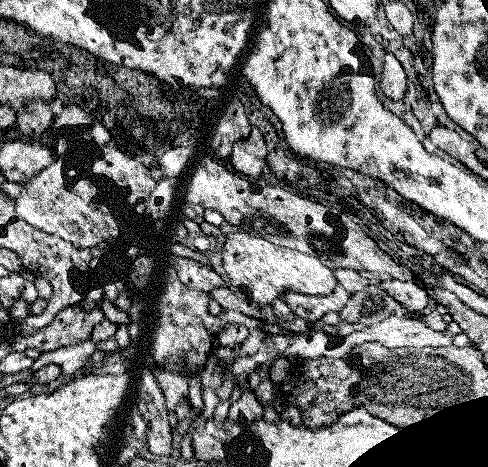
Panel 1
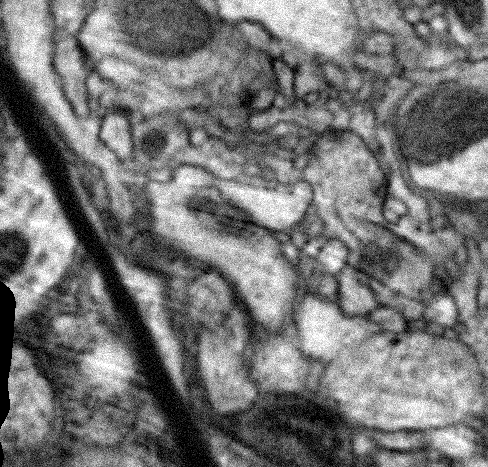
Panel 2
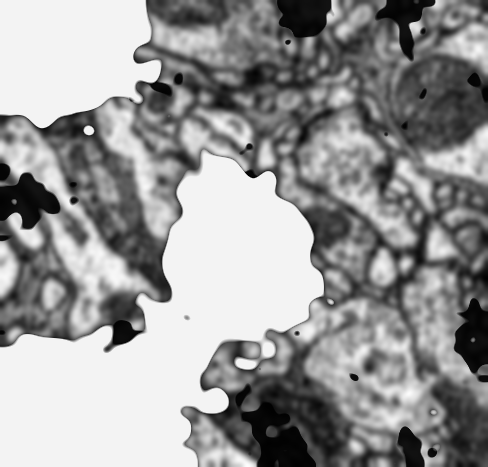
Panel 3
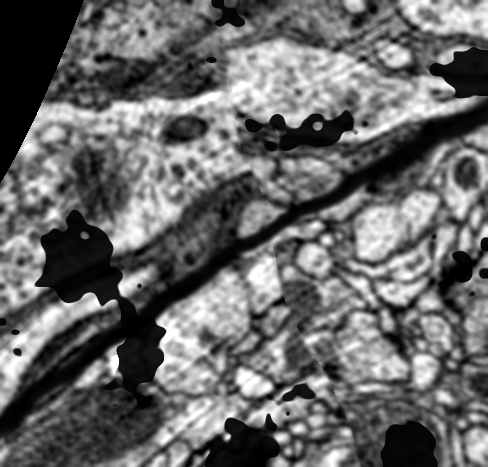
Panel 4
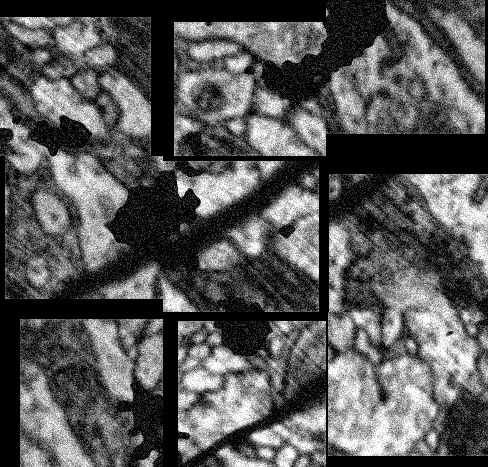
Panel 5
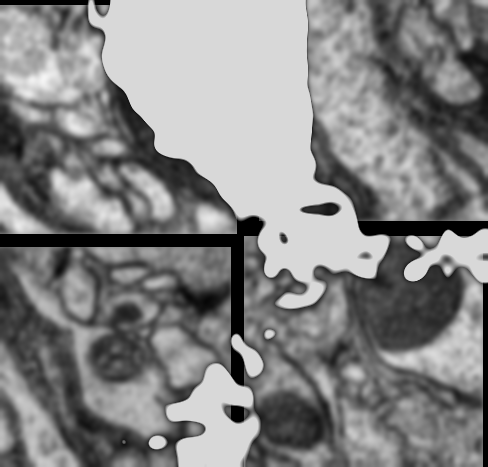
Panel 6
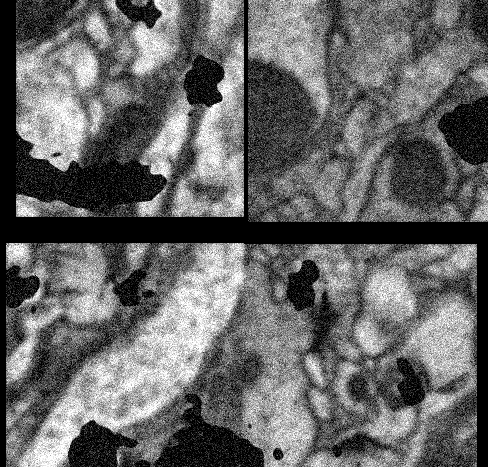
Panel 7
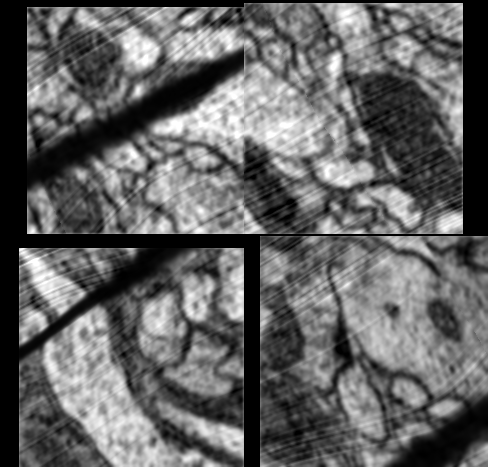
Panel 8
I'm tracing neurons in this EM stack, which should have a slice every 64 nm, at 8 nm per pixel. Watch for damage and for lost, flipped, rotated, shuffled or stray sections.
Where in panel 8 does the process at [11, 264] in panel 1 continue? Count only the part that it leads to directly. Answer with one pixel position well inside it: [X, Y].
[400, 49]

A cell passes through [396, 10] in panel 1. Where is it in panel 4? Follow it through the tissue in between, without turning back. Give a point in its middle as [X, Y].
[352, 2]

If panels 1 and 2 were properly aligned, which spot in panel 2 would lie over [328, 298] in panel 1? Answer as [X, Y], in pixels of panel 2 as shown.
[188, 159]

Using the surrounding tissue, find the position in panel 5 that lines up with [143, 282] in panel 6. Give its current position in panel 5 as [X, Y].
[224, 60]

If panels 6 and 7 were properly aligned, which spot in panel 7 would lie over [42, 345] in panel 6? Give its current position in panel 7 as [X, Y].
[453, 440]

